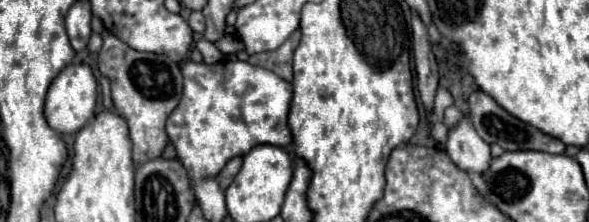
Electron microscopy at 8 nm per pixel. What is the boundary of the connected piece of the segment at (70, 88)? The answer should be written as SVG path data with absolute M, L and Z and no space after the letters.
M71 63L55 77L55 81L49 87L45 101L45 117L55 131L75 133L89 123L89 119L95 115L95 107L97 107L97 81L93 77L91 67L83 63L79 65Z

